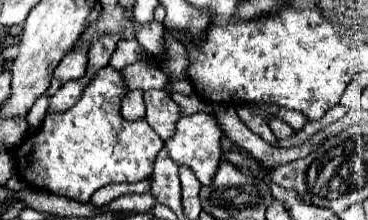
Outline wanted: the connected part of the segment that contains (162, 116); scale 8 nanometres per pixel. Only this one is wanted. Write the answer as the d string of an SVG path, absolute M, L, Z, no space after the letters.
M146 90L144 92L146 104L146 120L154 128L154 132L166 142L174 136L176 124L182 116L180 106L170 98L166 90Z

